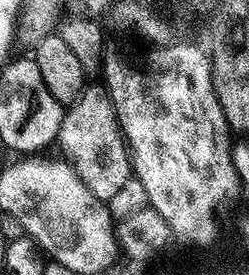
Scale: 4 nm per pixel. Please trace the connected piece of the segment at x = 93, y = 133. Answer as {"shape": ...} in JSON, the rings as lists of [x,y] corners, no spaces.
{"shape":[[[93,87],[86,88],[80,99],[66,112],[55,141],[65,148],[73,172],[102,203],[108,203],[131,178],[129,151],[121,136],[113,103],[104,92],[96,93]]]}

